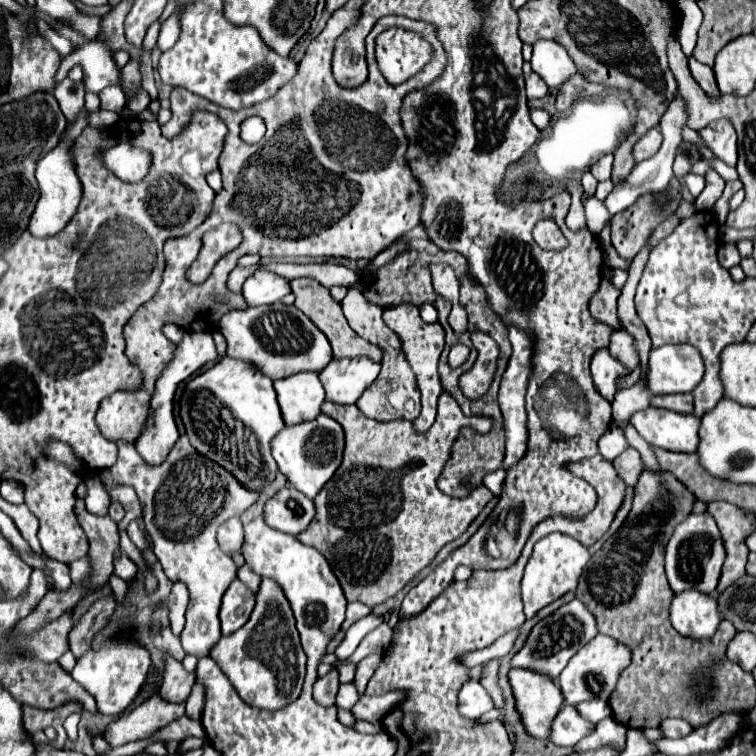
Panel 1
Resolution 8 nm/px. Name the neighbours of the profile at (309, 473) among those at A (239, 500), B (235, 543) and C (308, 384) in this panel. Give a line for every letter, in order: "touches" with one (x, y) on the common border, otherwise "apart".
A: apart
B: apart
C: touches (303, 421)

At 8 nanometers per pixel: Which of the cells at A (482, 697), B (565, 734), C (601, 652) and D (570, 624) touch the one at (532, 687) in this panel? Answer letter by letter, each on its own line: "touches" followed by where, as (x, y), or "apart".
A: apart
B: touches (552, 720)
C: touches (560, 691)
D: touches (535, 672)

